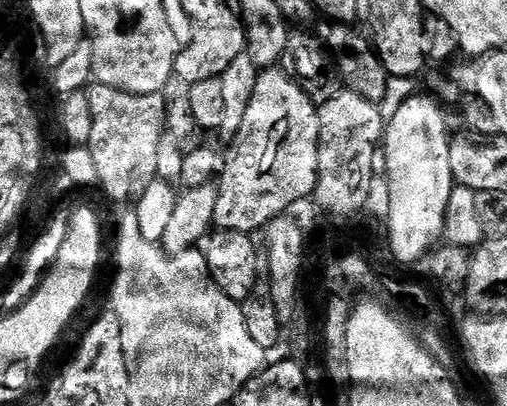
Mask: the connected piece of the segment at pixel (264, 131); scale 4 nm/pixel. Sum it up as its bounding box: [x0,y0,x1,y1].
[213,68,319,235]

